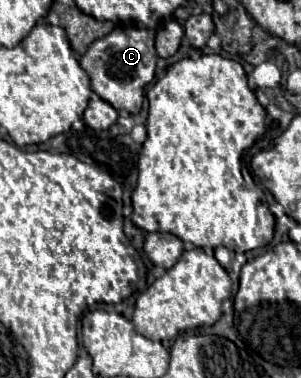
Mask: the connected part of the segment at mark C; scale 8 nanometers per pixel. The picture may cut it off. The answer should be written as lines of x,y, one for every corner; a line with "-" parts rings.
120,26
114,28
108,36
94,40
86,54
80,58
80,66
90,76
92,90
108,104
114,104
116,110
128,110
130,114
140,112
144,100
144,86
152,82
158,60
154,50
154,36
156,32
150,28

